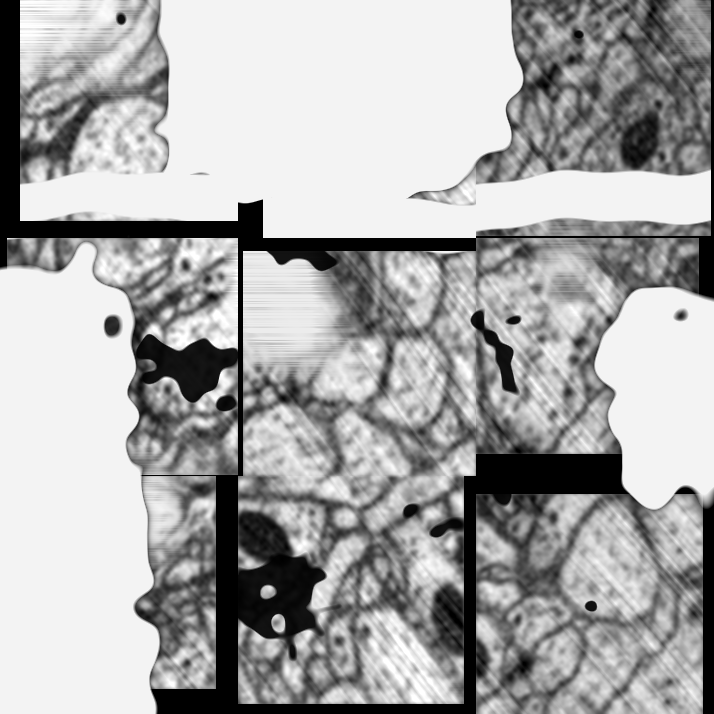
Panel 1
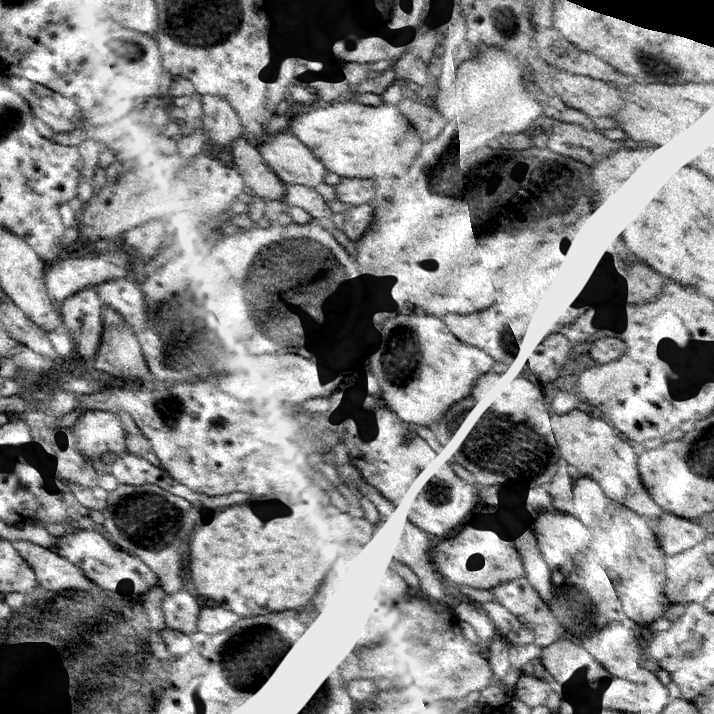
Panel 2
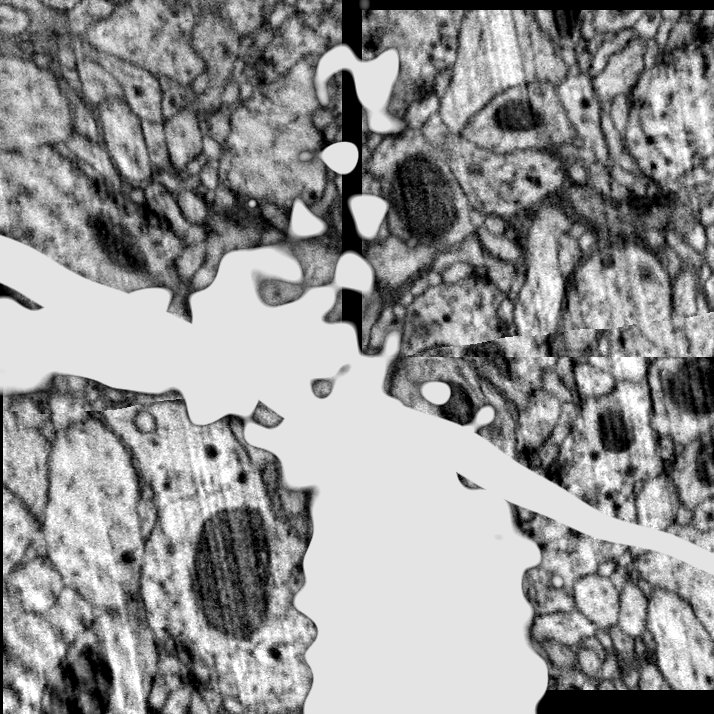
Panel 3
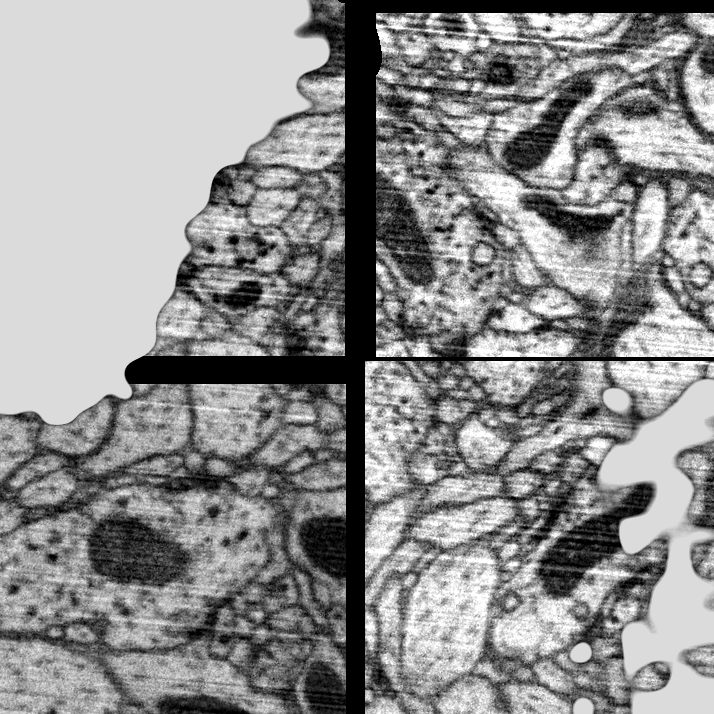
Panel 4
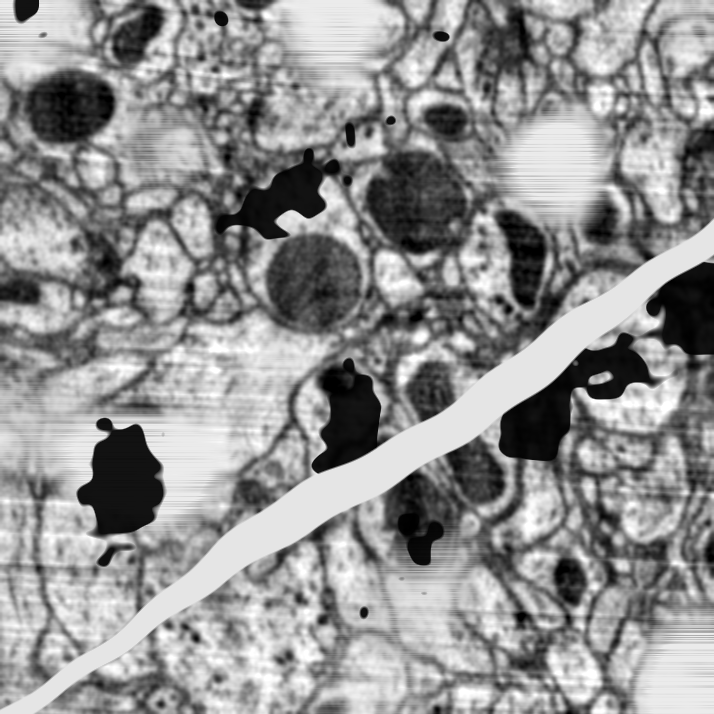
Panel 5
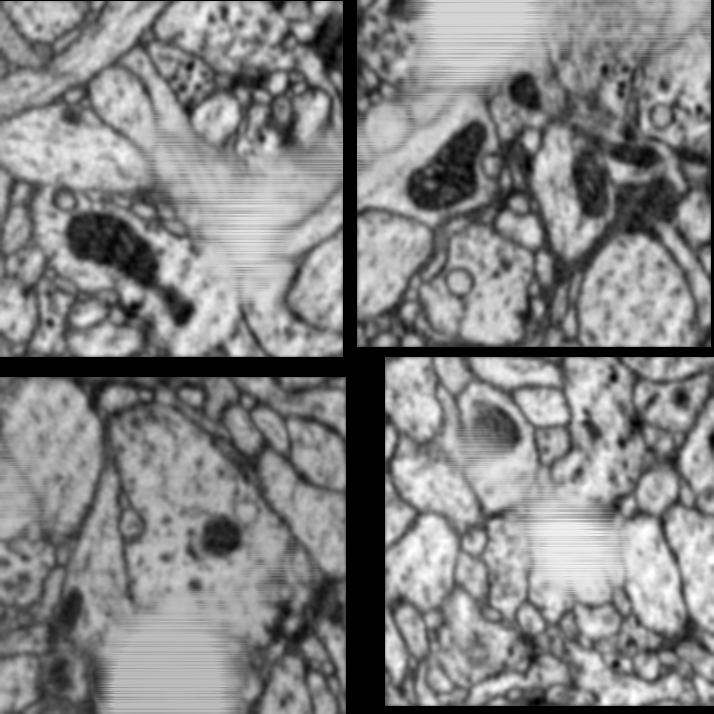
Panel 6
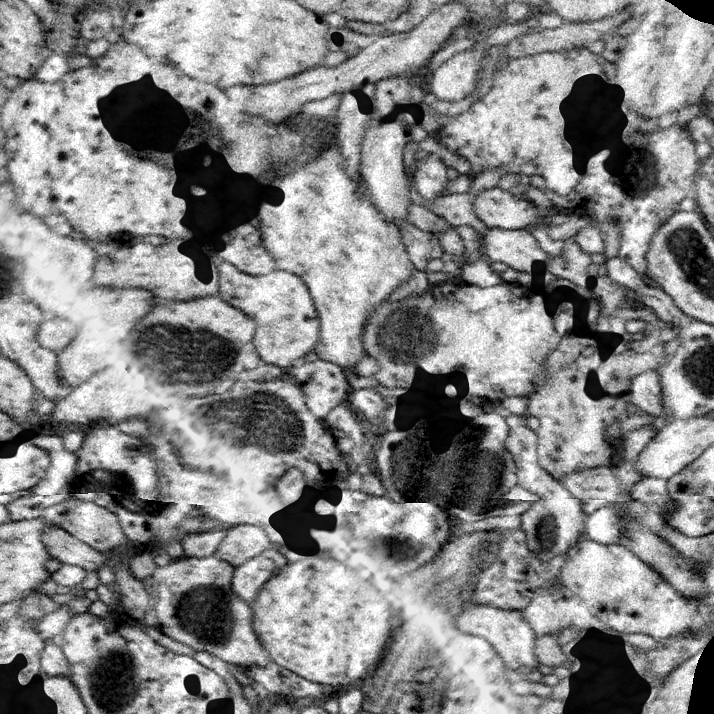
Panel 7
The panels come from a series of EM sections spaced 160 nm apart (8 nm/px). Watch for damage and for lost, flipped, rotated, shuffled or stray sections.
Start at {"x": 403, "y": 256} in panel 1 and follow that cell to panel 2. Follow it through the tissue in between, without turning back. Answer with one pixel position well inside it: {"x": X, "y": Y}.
{"x": 588, "y": 594}

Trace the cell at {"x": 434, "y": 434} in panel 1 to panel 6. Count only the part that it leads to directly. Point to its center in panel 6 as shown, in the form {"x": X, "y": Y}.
{"x": 274, "y": 425}

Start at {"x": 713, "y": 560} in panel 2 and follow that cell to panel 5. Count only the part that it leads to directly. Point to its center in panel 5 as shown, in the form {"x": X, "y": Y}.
{"x": 473, "y": 699}

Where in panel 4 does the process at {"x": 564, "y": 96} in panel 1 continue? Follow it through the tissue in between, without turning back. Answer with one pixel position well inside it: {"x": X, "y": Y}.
{"x": 334, "y": 473}

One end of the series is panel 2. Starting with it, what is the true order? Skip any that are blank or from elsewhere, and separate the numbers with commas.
2, 5, 7, 3, 4, 6, 1

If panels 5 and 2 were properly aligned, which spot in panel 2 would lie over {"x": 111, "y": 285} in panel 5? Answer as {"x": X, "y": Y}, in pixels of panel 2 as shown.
{"x": 351, "y": 93}

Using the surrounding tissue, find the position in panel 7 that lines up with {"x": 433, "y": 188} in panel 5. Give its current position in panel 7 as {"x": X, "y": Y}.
{"x": 450, "y": 479}

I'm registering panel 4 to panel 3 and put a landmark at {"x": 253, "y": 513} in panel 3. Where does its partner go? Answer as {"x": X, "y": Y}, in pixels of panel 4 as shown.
{"x": 97, "y": 533}

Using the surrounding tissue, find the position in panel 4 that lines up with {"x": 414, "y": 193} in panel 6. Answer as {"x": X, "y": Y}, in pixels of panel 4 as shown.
{"x": 595, "y": 278}

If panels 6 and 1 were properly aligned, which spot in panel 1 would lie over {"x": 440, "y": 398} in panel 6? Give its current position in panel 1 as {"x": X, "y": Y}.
{"x": 350, "y": 320}

